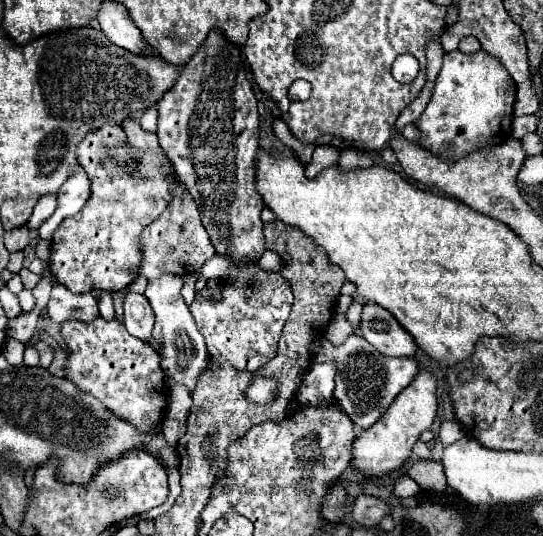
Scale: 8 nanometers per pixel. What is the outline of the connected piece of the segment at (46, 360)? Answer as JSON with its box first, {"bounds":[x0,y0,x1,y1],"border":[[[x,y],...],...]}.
{"bounds":[33,339,53,369],"border":[[[39,339],[39,341],[35,341],[35,343],[33,343],[33,347],[39,351],[39,365],[47,369],[47,367],[49,367],[49,363],[51,363],[51,359],[53,359],[53,349],[51,349],[45,341],[41,341],[41,339]]]}

